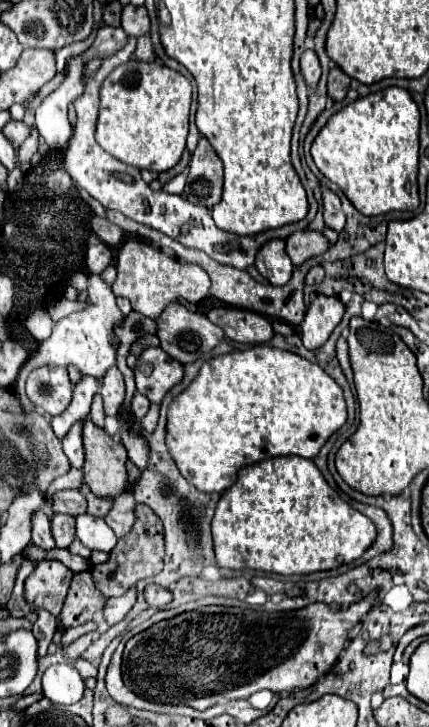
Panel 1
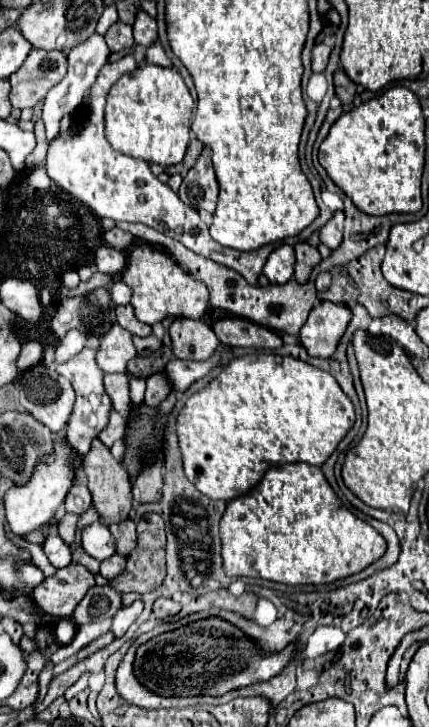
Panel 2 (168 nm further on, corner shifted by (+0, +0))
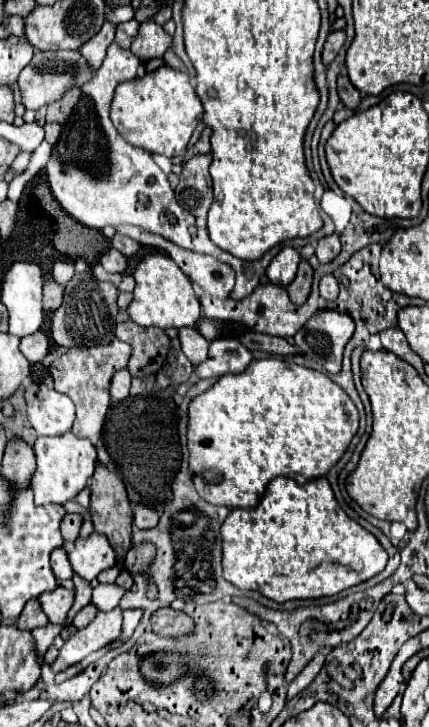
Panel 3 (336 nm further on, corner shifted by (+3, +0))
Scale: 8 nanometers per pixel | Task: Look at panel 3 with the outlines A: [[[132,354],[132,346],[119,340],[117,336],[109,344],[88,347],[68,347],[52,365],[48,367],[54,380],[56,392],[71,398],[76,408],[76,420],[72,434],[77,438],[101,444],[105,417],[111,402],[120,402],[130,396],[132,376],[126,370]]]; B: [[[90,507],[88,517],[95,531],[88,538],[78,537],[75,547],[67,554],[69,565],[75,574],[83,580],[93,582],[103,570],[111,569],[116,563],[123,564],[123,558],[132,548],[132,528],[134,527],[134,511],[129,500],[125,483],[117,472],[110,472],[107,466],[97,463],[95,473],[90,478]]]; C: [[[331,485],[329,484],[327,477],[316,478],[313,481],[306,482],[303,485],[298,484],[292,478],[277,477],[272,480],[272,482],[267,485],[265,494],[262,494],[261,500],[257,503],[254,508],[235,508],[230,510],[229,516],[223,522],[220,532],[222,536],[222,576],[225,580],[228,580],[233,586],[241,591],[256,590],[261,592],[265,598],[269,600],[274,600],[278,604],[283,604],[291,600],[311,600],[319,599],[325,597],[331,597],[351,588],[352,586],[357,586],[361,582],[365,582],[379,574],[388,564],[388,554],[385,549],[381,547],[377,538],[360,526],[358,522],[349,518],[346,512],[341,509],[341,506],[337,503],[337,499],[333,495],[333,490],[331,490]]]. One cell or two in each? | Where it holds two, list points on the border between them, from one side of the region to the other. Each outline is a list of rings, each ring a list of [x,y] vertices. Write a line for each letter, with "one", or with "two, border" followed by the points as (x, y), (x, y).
A: two, border (125, 369), (118, 370), (109, 382), (109, 395), (112, 401)
B: two, border (94, 531), (106, 537), (114, 551), (117, 562)
C: one

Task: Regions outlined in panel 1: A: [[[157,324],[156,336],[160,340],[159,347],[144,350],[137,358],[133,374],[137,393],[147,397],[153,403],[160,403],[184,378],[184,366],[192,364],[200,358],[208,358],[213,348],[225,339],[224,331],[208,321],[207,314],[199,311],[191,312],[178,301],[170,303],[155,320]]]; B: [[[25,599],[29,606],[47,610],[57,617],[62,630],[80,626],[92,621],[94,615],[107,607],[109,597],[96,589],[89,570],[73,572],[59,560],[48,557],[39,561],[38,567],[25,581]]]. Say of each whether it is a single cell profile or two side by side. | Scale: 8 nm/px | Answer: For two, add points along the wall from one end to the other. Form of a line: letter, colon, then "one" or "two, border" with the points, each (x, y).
A: two, border (158, 347), (170, 356), (182, 365)
B: two, border (75, 573), (71, 578), (58, 617)

